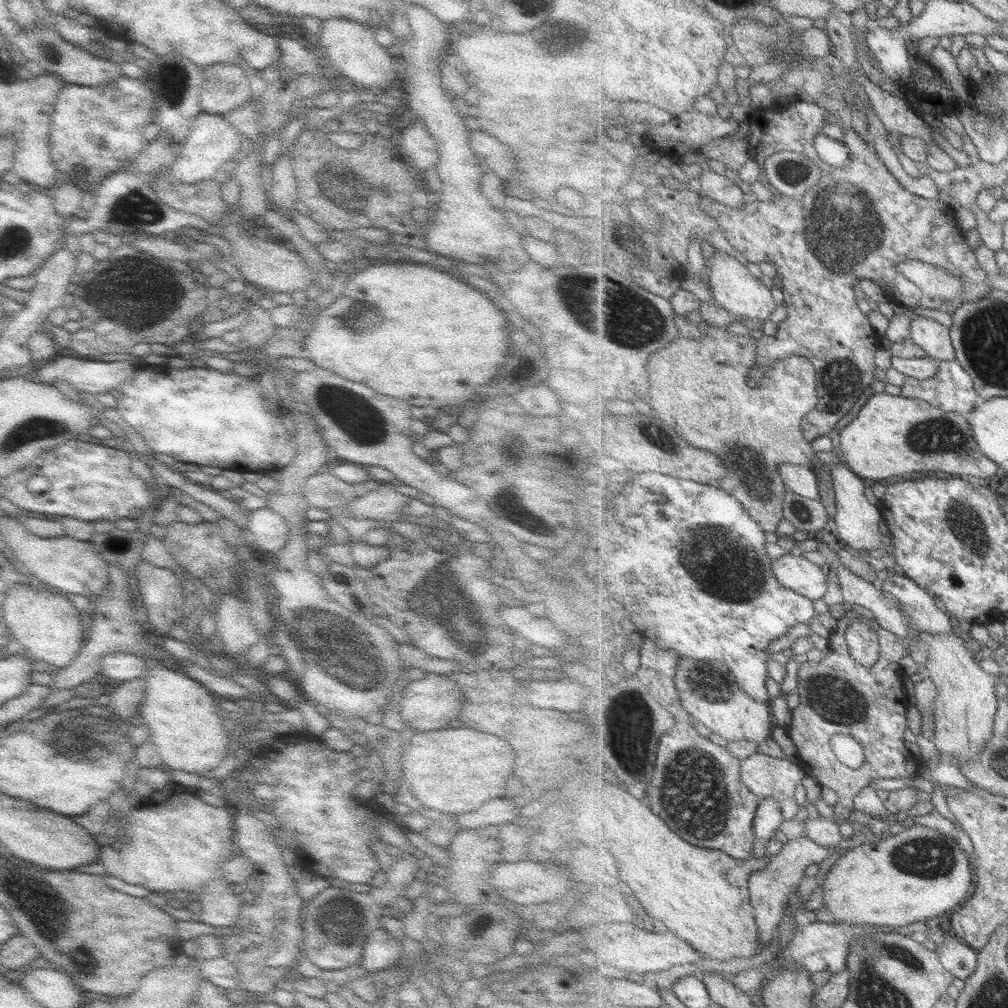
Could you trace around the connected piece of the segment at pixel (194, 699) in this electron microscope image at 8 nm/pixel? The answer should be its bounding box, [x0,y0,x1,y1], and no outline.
[140,664,229,777]

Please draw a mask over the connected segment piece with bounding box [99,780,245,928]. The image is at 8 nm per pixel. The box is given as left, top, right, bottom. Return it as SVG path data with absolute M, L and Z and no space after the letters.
M171 780L161 789L154 789L154 792L148 797L146 801L144 801L143 808L135 808L131 812L127 830L125 830L126 834L130 834L130 837L128 837L129 842L127 842L127 844L124 844L122 851L120 851L119 853L118 851L114 851L110 847L102 848L101 854L99 856L99 861L105 866L106 870L108 870L108 875L120 878L130 884L139 884L144 886L150 892L152 892L152 897L158 893L162 893L163 895L168 892L176 893L180 890L188 890L193 899L198 900L202 906L202 910L199 913L199 918L202 921L204 921L206 924L209 924L210 926L218 928L222 928L222 926L232 927L236 922L238 922L240 911L245 905L243 894L235 894L232 891L232 888L230 888L230 883L225 879L225 876L223 875L224 865L228 862L228 860L230 860L230 857L233 854L232 850L236 843L236 831L234 831L234 826L236 826L236 823L233 806L225 805L225 807L214 807L204 802L204 800L201 800L199 794L186 793L184 786Z

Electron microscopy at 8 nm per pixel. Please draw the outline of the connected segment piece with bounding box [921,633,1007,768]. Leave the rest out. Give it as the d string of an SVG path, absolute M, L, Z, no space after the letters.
M921 634L928 647L929 659L924 666L925 675L930 676L940 690L936 709L936 734L934 743L940 754L954 756L961 768L974 762L990 740L995 736L998 709L998 685L1007 681L1003 676L985 672L980 661L969 651L965 640L960 635Z

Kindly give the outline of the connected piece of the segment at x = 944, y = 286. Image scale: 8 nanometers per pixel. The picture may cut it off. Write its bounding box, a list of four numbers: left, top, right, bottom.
[896,261,964,299]

